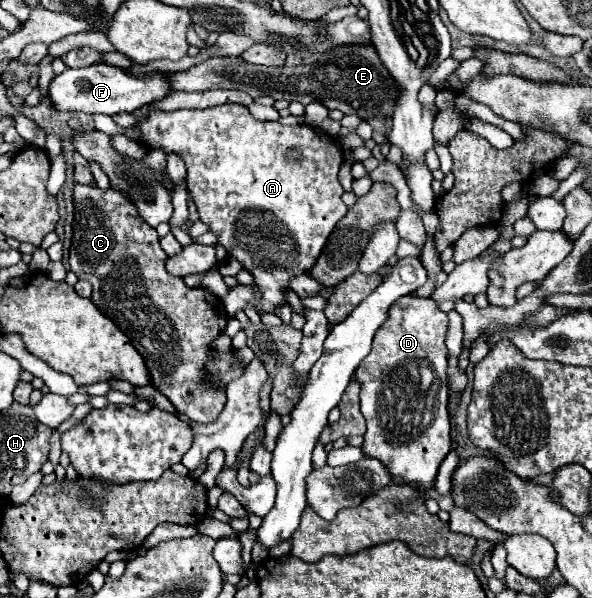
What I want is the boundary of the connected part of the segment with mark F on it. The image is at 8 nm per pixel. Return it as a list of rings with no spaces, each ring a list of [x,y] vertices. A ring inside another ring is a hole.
[[[94,64],[78,70],[64,70],[54,76],[48,86],[48,98],[54,110],[60,112],[86,112],[86,114],[118,114],[118,112],[134,112],[158,98],[164,98],[170,92],[168,74],[148,74],[148,76],[132,76],[124,68],[116,68],[110,64]]]

